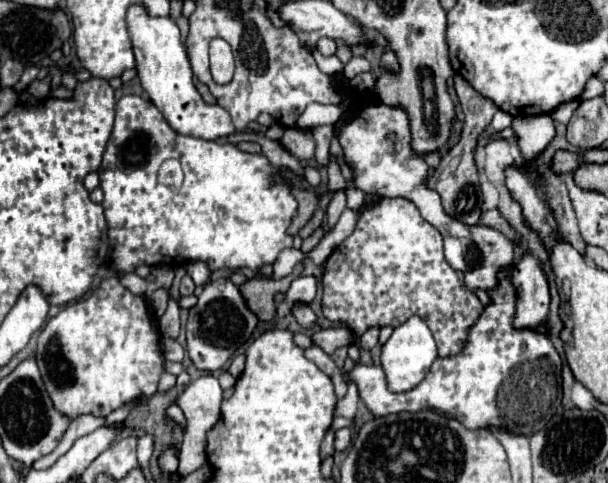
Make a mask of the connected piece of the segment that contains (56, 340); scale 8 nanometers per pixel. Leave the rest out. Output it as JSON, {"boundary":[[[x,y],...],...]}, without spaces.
{"boundary":[[[106,278],[86,300],[80,298],[66,304],[54,318],[48,320],[38,336],[36,362],[56,410],[74,420],[80,414],[108,416],[112,410],[136,396],[148,400],[158,388],[164,358],[160,350],[160,336],[154,328],[154,318],[152,312],[148,312],[146,300],[124,288],[118,278]]]}

